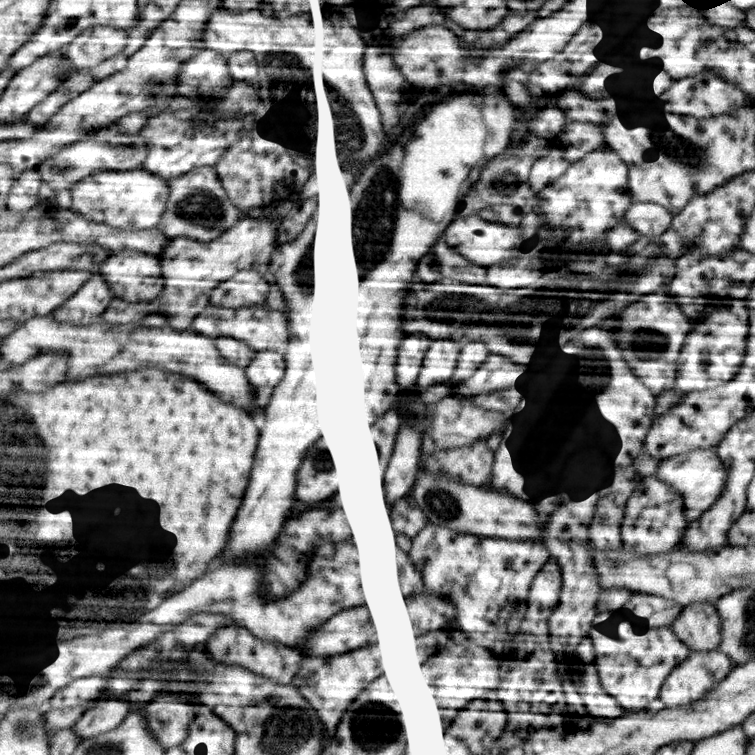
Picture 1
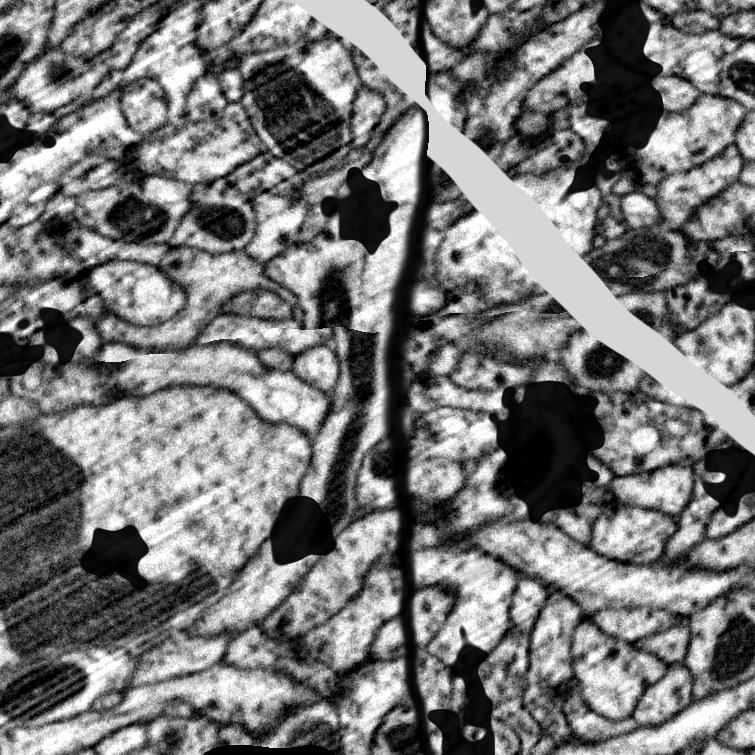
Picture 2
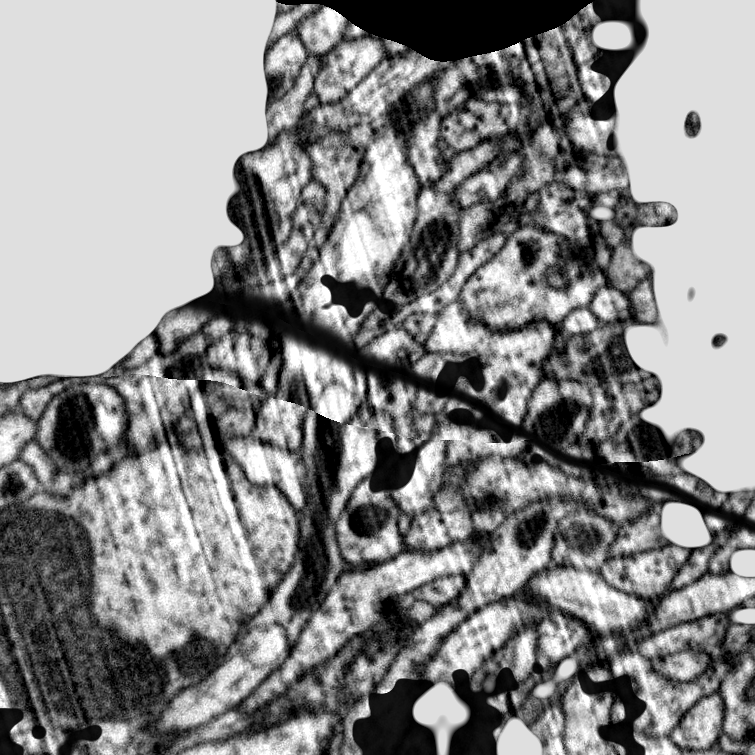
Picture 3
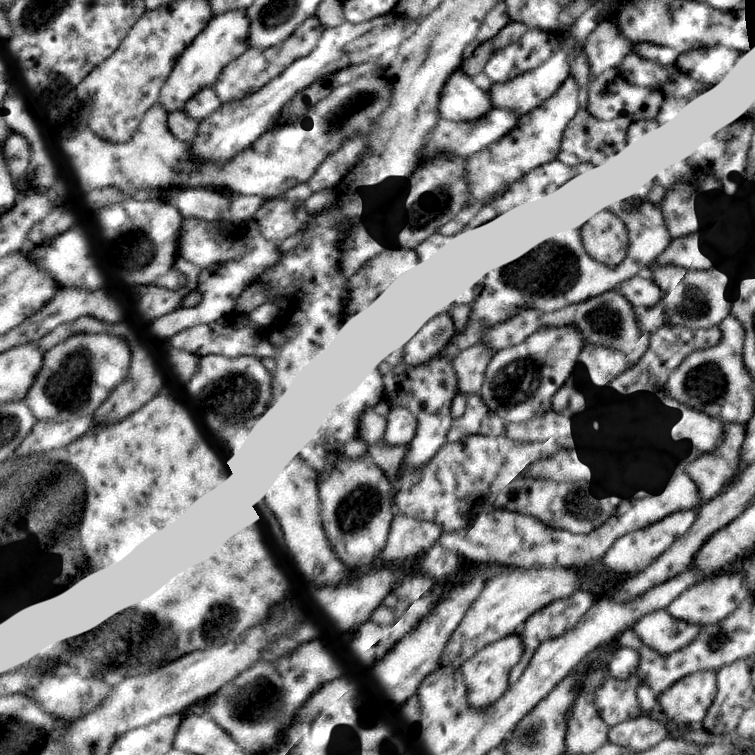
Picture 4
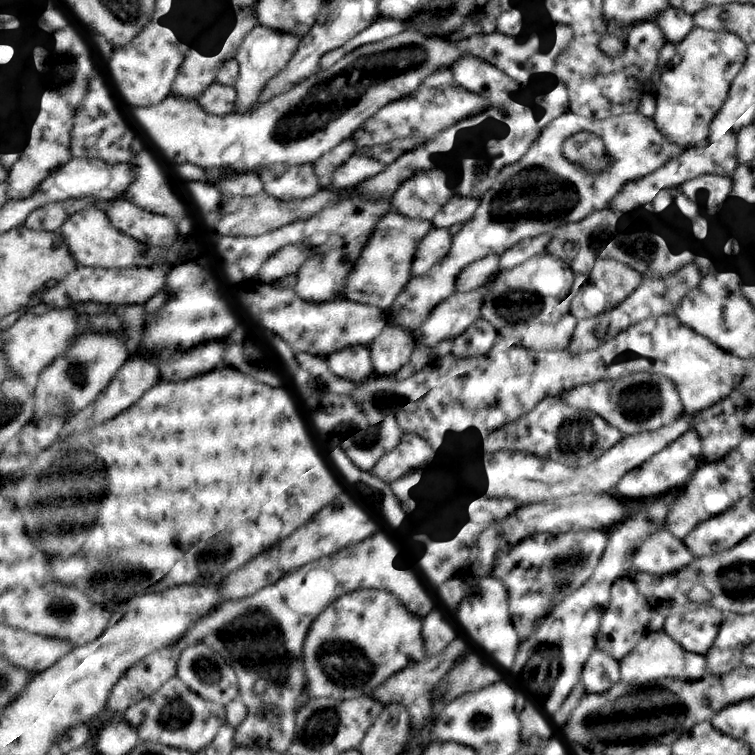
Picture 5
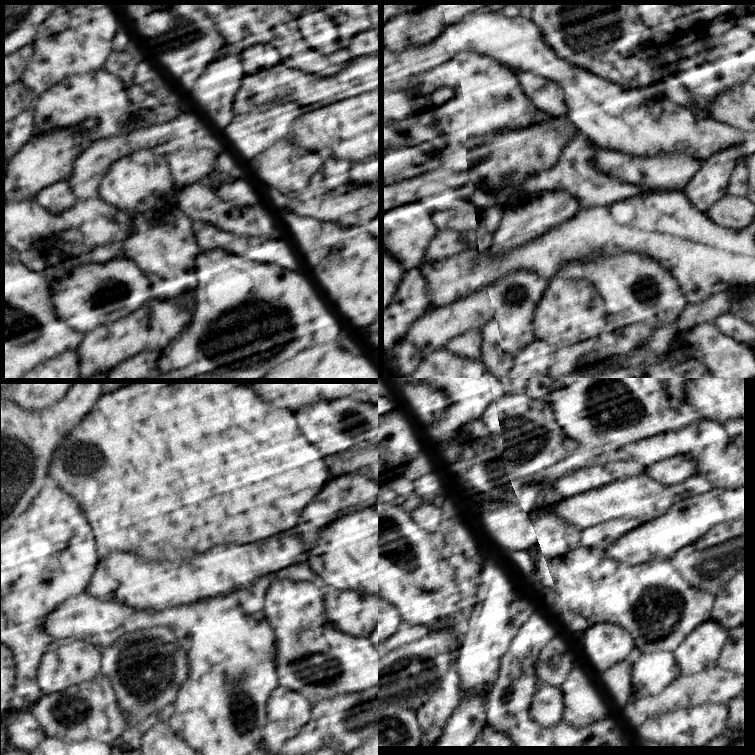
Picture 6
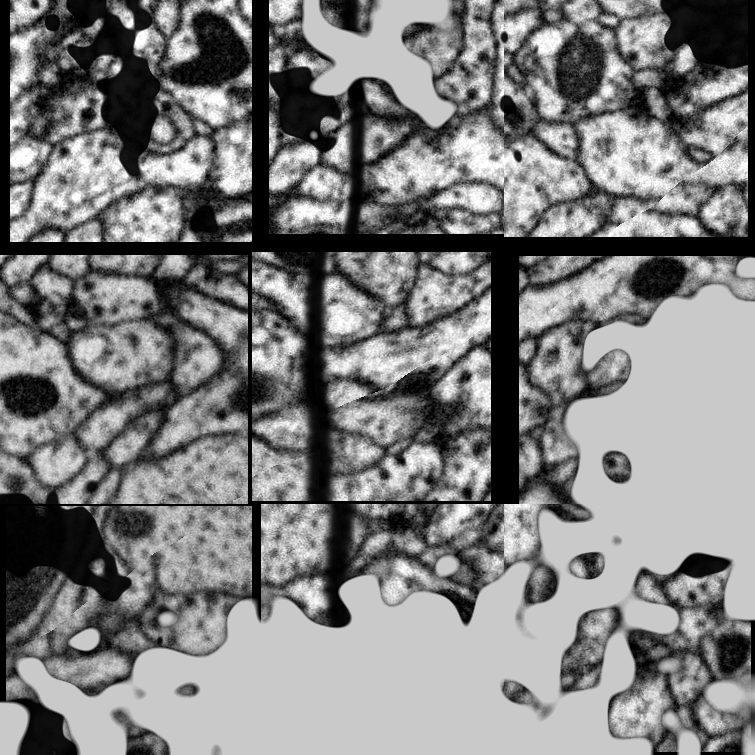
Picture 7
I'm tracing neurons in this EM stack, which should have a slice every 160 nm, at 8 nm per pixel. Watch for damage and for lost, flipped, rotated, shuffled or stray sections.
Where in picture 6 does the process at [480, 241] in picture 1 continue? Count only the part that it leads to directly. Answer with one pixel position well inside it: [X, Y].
[357, 281]

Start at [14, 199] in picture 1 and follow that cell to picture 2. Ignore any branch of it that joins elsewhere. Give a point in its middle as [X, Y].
[29, 212]

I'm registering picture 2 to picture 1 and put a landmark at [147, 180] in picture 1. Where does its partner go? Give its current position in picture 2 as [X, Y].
[144, 192]

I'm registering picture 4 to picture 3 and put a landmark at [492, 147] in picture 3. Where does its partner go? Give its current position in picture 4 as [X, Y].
[519, 81]

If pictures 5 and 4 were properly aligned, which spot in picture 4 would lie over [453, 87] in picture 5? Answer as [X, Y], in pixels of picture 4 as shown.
[446, 129]

